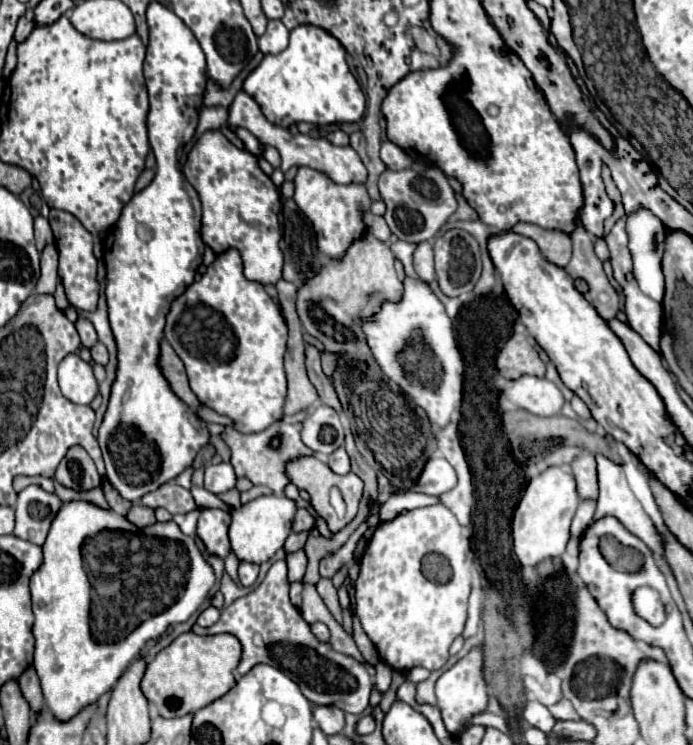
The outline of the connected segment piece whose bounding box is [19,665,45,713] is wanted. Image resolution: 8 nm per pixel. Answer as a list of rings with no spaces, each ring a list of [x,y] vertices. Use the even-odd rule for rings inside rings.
[[[29,665],[29,667],[21,673],[21,677],[19,677],[19,685],[21,685],[23,697],[29,701],[31,709],[33,709],[35,713],[39,713],[39,711],[45,707],[45,703],[43,703],[43,693],[41,693],[39,677],[37,677],[33,665]]]

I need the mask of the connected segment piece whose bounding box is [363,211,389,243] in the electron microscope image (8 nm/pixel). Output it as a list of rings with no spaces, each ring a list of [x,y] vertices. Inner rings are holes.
[[[369,211],[363,215],[363,219],[365,219],[365,223],[367,223],[367,231],[371,233],[371,235],[375,235],[377,239],[381,239],[383,243],[387,243],[389,241],[389,227],[387,227],[387,223],[385,223],[385,219],[383,217],[375,217],[375,215],[371,215]]]

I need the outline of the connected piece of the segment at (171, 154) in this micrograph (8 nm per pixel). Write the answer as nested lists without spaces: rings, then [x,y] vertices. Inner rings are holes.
[[[151,3],[147,7],[147,23],[149,45],[143,73],[149,89],[147,129],[157,157],[157,171],[153,181],[123,205],[121,217],[113,227],[111,251],[104,255],[105,295],[119,349],[119,369],[97,435],[107,479],[131,503],[175,479],[193,463],[199,449],[209,443],[205,423],[167,387],[155,363],[165,315],[173,299],[193,283],[205,251],[201,239],[201,203],[179,165],[183,147],[197,129],[197,115],[203,105],[207,85],[205,55],[191,29],[169,7]],[[113,403],[129,403],[121,407],[121,425],[119,421],[115,425],[119,417],[113,413]]]

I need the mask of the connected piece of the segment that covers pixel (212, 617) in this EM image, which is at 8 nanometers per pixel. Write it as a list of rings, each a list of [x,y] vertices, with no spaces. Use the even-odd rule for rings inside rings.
[[[213,605],[207,607],[207,609],[197,617],[197,623],[199,623],[201,627],[211,627],[211,625],[217,623],[217,621],[219,621],[219,609],[215,609]]]

